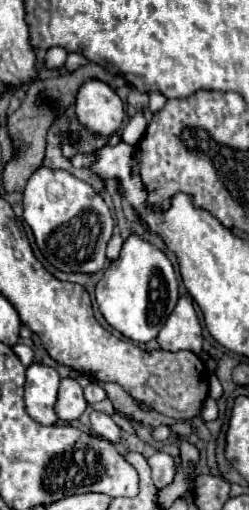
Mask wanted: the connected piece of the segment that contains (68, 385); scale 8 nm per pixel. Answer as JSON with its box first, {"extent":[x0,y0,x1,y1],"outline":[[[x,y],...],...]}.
{"extent":[55,378,87,422],"outline":[[[63,378],[55,402],[55,414],[61,422],[73,422],[77,420],[87,408],[87,402],[83,398],[83,388],[73,378]]]}

